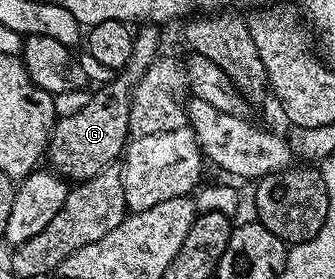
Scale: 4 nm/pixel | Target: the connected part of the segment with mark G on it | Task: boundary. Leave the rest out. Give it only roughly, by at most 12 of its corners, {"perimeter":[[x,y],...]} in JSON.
{"perimeter":[[159,30],[134,31],[133,56],[81,112],[56,121],[46,161],[78,184],[129,142],[131,91],[154,66]]}

